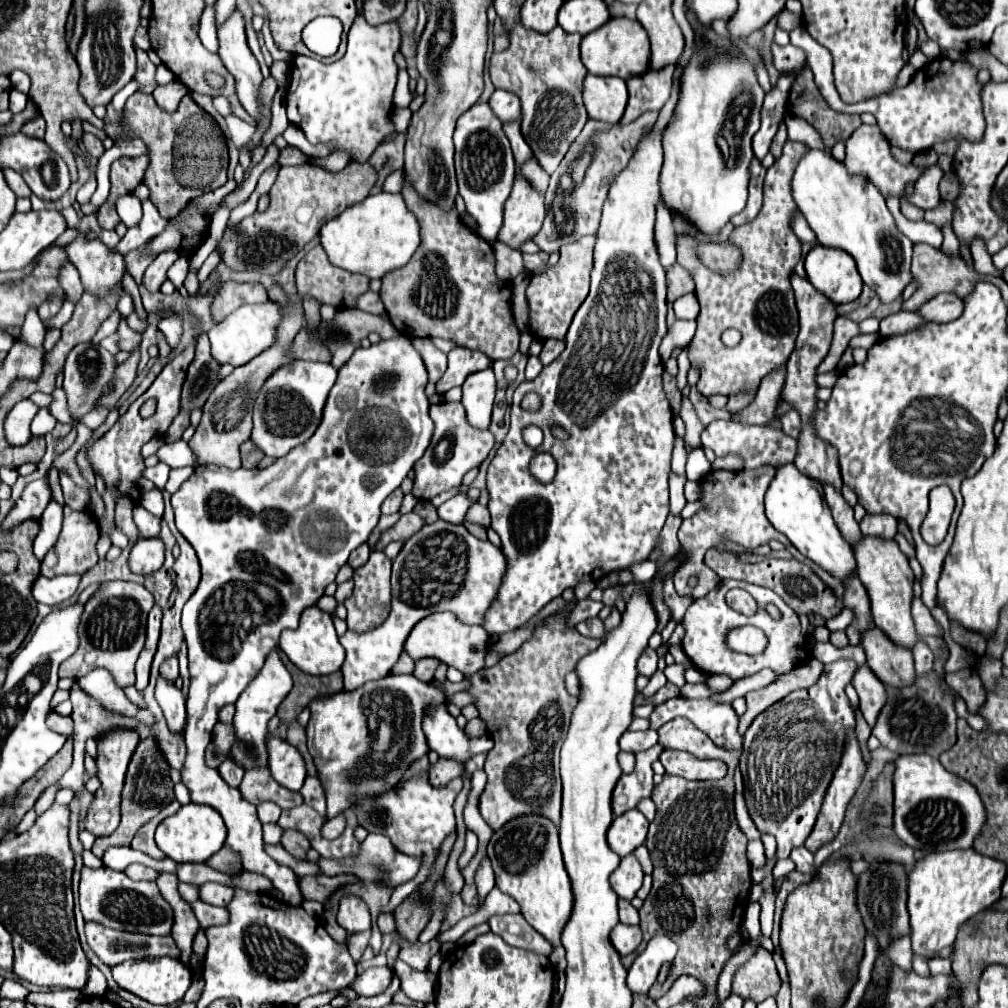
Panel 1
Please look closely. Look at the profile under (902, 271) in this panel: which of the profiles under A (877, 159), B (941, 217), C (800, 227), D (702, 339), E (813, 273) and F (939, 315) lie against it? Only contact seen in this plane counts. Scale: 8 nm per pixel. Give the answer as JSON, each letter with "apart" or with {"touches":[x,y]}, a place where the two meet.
{"A":{"touches":[864,178]},"B":"apart","C":{"touches":[809,225]},"D":{"touches":[792,179]},"E":{"touches":[849,255]},"F":"apart"}

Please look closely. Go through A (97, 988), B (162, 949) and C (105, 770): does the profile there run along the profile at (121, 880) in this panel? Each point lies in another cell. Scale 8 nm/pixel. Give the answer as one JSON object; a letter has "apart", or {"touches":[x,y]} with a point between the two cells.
{"A":"apart","B":{"touches":[126,930]},"C":"apart"}

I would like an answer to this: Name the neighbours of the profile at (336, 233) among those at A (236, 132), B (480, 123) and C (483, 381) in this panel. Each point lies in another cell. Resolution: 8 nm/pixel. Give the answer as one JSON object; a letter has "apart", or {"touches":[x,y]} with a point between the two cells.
{"A":"apart","B":"apart","C":"apart"}

